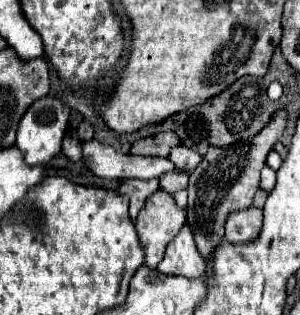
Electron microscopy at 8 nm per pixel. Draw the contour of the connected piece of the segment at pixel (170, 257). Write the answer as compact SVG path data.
M185 224L183 230L179 232L179 236L175 236L175 240L169 242L169 246L165 250L165 258L157 264L155 270L159 270L161 274L169 274L169 276L199 278L205 274L205 268L207 268L207 264L199 256L191 230Z

